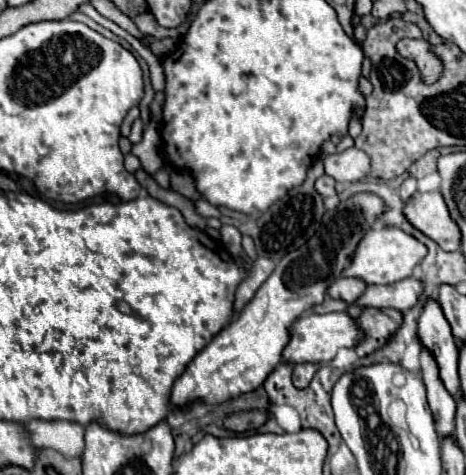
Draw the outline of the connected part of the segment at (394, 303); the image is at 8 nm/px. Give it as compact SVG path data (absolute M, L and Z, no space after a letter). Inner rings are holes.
M404 279L394 285L368 285L366 291L354 301L360 307L394 307L410 309L422 293L422 283L416 279Z

